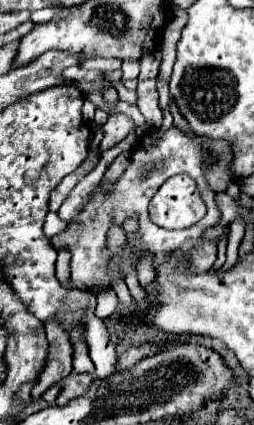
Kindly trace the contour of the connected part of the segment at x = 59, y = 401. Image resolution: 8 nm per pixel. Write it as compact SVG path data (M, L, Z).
M70 373L66 379L62 379L58 383L60 385L60 395L56 397L56 405L64 405L70 399L82 395L90 383L92 383L90 373Z

